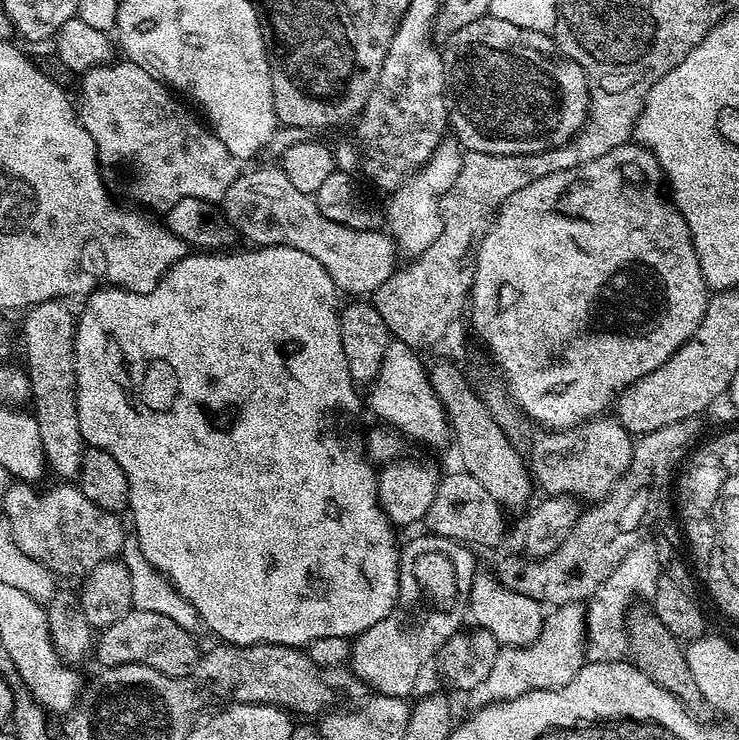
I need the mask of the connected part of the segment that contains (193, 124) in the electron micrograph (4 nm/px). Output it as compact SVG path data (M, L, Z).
M127 58L121 61L121 64L99 64L97 68L92 68L79 77L78 115L86 134L94 138L100 176L109 193L117 197L125 196L126 199L133 200L128 202L144 210L167 210L182 198L220 202L230 189L231 183L240 177L241 161L237 160L234 154L230 154L226 146L222 146L222 142L213 134L211 128L199 119L196 121L187 112L179 104L181 101L165 85L154 79L146 70L142 70L142 66L132 63Z

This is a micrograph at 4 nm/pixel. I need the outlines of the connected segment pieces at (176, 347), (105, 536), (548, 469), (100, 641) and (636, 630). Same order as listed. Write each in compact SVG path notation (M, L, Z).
M274 245L272 247L253 247L253 252L229 251L227 254L189 254L183 256L179 262L171 268L164 277L154 286L154 290L149 292L127 292L125 288L113 288L105 286L89 295L83 301L84 309L79 310L78 319L75 321L75 360L77 374L77 406L78 424L81 427L81 434L85 445L93 448L106 450L122 466L122 470L128 479L128 507L127 511L132 512L132 524L136 527L134 538L142 550L144 557L150 566L154 566L175 586L178 594L194 606L194 610L200 616L201 625L209 628L217 637L217 641L225 644L237 644L238 646L250 646L251 644L285 644L291 648L297 646L307 646L318 638L355 638L360 633L365 632L374 622L382 622L386 614L395 608L398 598L400 583L398 582L398 570L400 569L401 545L396 544L397 529L388 521L384 511L380 509L380 502L377 499L377 469L370 463L365 449L352 436L339 436L332 432L328 423L332 420L332 412L356 412L362 408L362 396L355 392L354 381L346 354L342 350L342 334L340 333L340 313L336 296L338 289L330 278L328 269L318 262L318 258L312 258L309 254L302 253L301 250L292 249L286 245Z
M9 483L6 490L6 498L2 502L3 519L12 529L12 536L17 546L24 554L36 559L43 564L49 572L57 577L77 576L83 577L93 567L93 561L84 560L88 552L96 548L97 561L115 560L123 553L126 533L121 517L114 512L107 512L101 508L96 508L96 544L92 540L68 540L68 524L64 520L56 520L57 501L51 495L39 496L35 492L36 488L31 483Z
M593 418L572 428L544 430L532 444L530 471L542 493L599 502L620 483L632 461L633 433L615 419Z
M150 610L132 611L106 626L94 640L94 658L101 669L113 668L119 664L141 664L150 666L167 676L189 676L198 666L202 648L196 645L196 636L186 631L178 622L166 618L163 614L154 614Z
M633 606L628 609L627 627L631 663L641 668L654 682L658 682L658 686L670 690L670 694L674 694L674 698L678 698L678 702L686 706L686 710L694 719L701 722L711 721L708 719L714 716L714 709L706 702L702 690L698 690L694 674L690 674L690 662L686 662L684 653L685 645L677 640L674 634L670 634L666 626L662 626L662 618L658 618L651 607Z

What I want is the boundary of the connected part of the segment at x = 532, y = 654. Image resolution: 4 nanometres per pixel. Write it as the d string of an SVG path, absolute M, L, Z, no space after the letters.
M581 604L557 605L547 613L543 630L533 644L526 647L505 645L498 651L492 669L487 677L474 688L465 691L469 709L484 708L488 704L497 704L513 700L524 693L536 689L554 689L568 685L586 663L586 615Z

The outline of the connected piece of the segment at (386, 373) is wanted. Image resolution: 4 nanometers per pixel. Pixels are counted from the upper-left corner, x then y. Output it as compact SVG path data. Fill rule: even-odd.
M393 339L378 374L370 382L369 388L372 389L368 396L366 392L366 408L380 419L377 421L391 426L405 437L413 436L432 448L440 448L450 440L448 415L430 382L429 369L426 364L424 368L420 356L417 349L406 346L401 340Z

